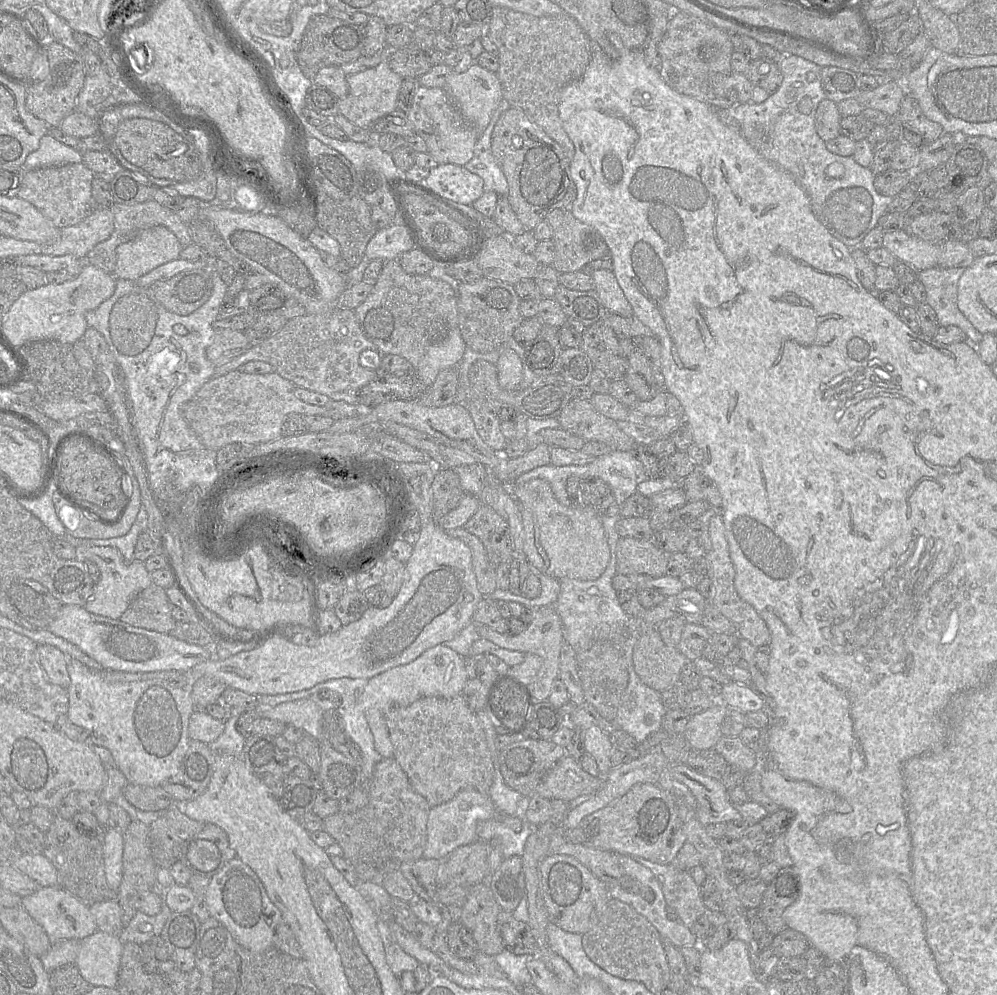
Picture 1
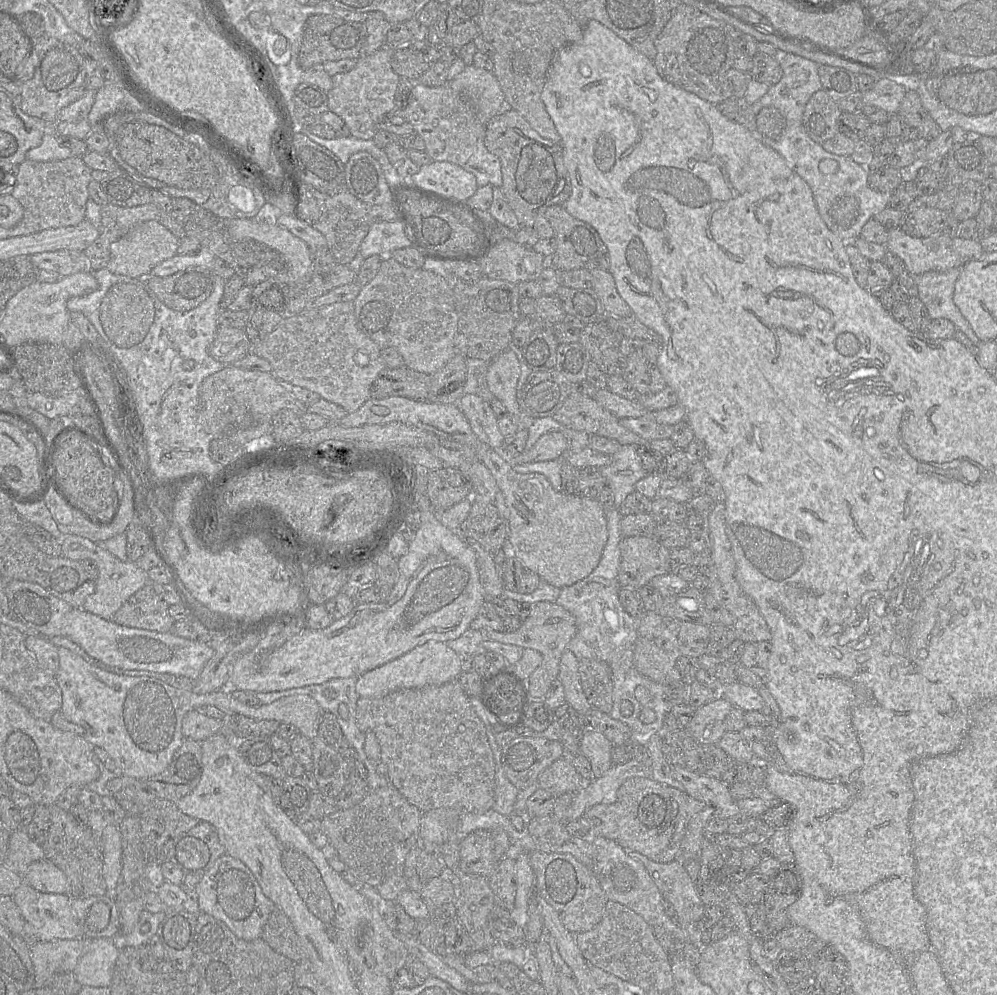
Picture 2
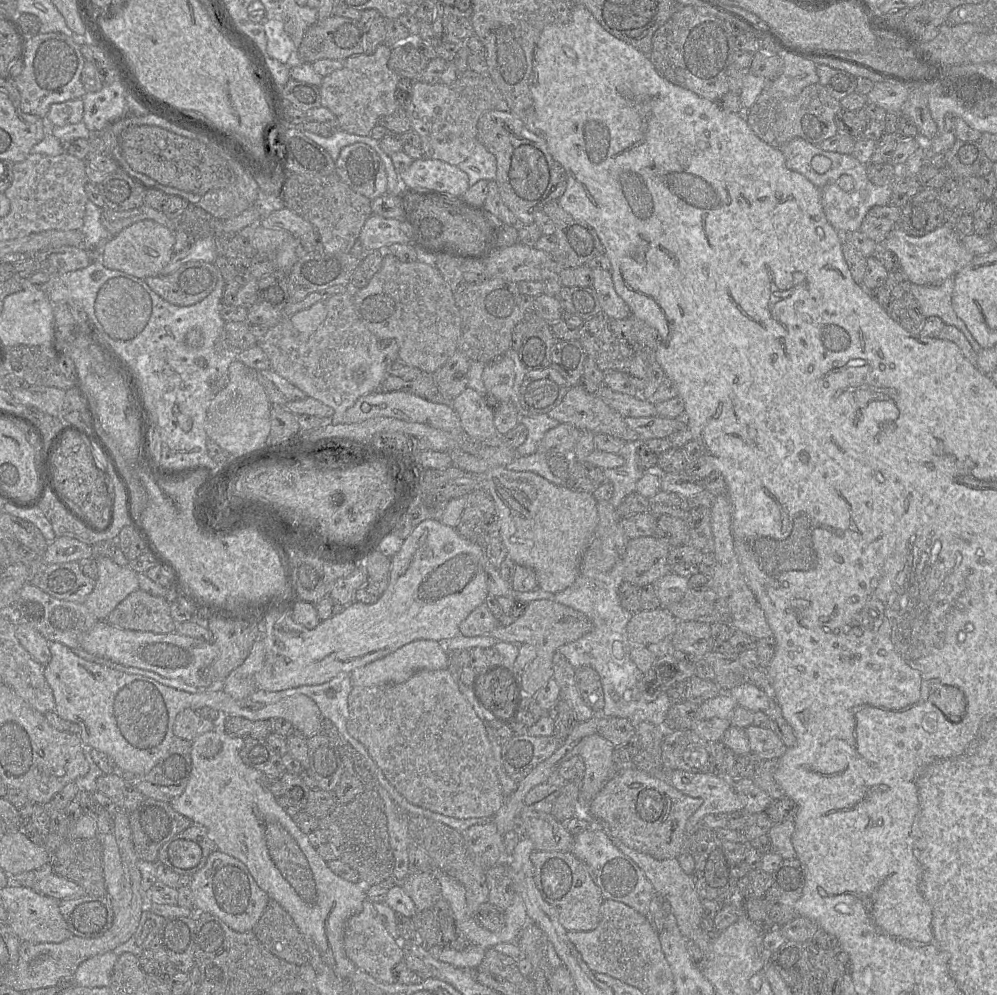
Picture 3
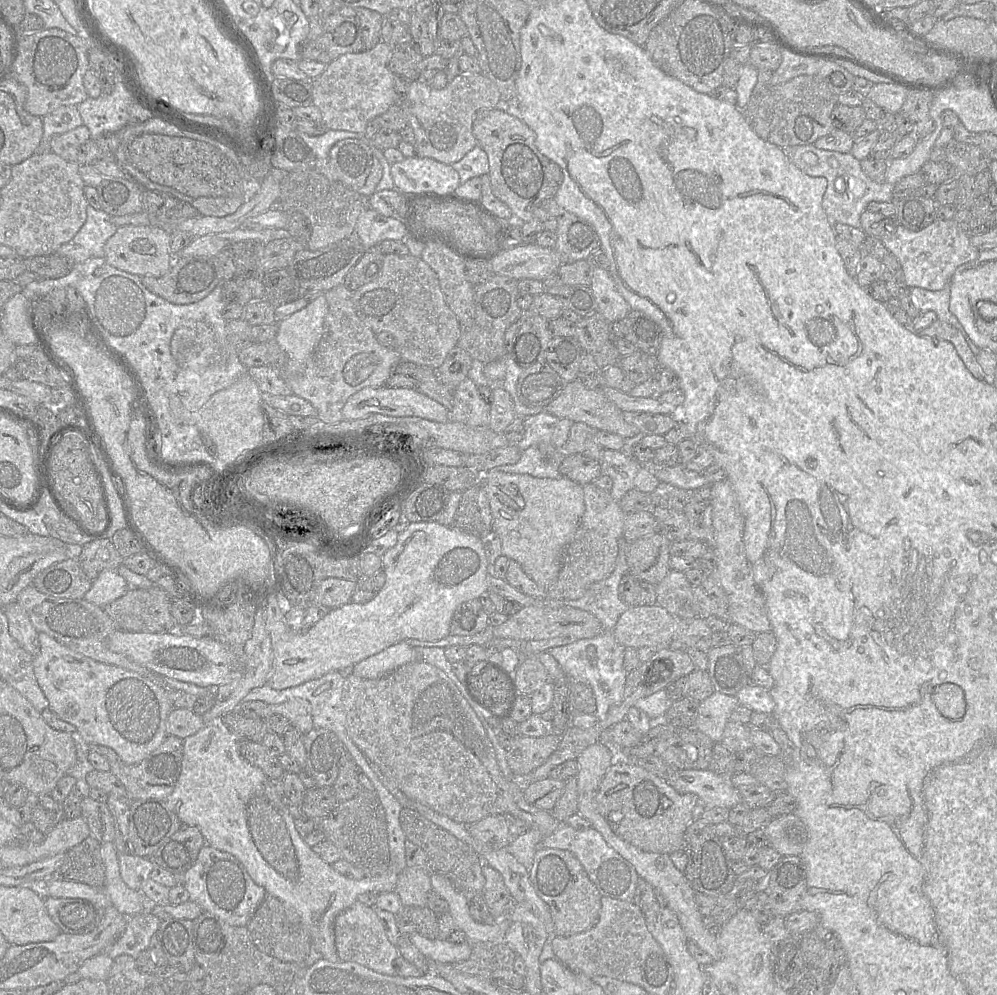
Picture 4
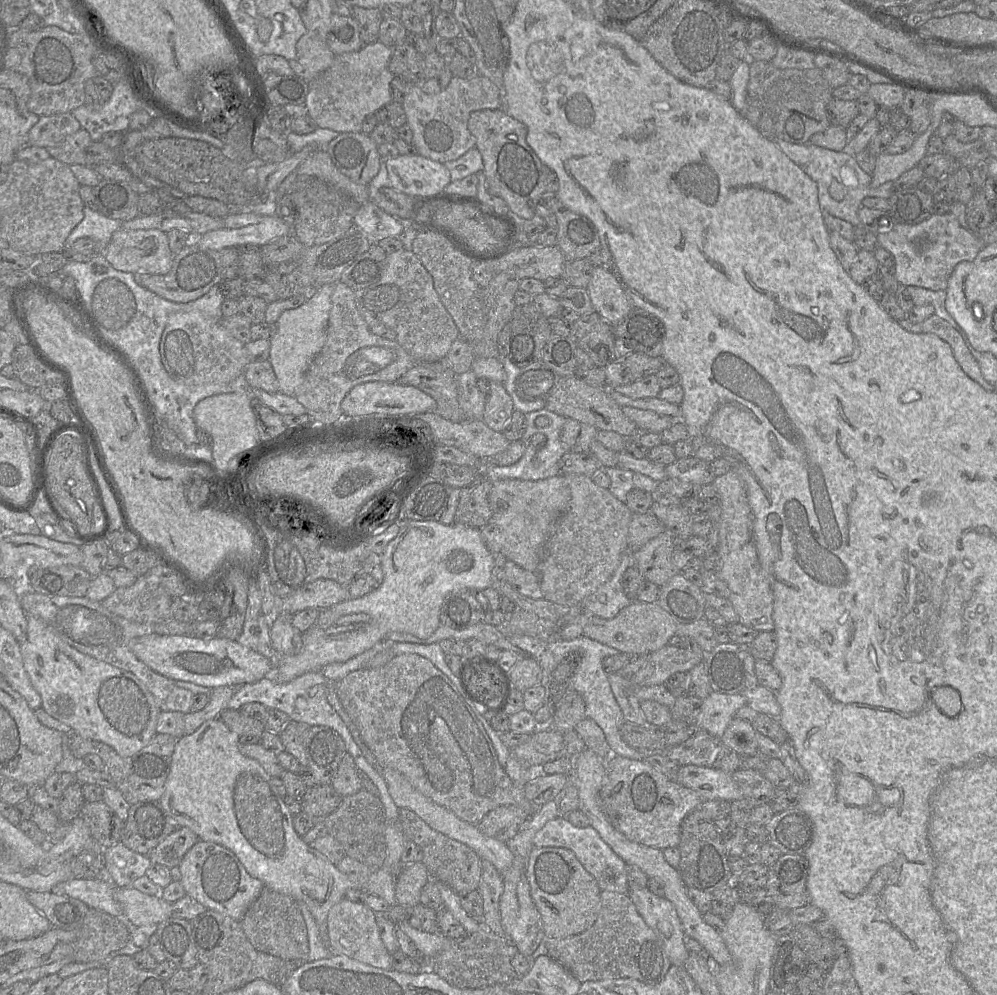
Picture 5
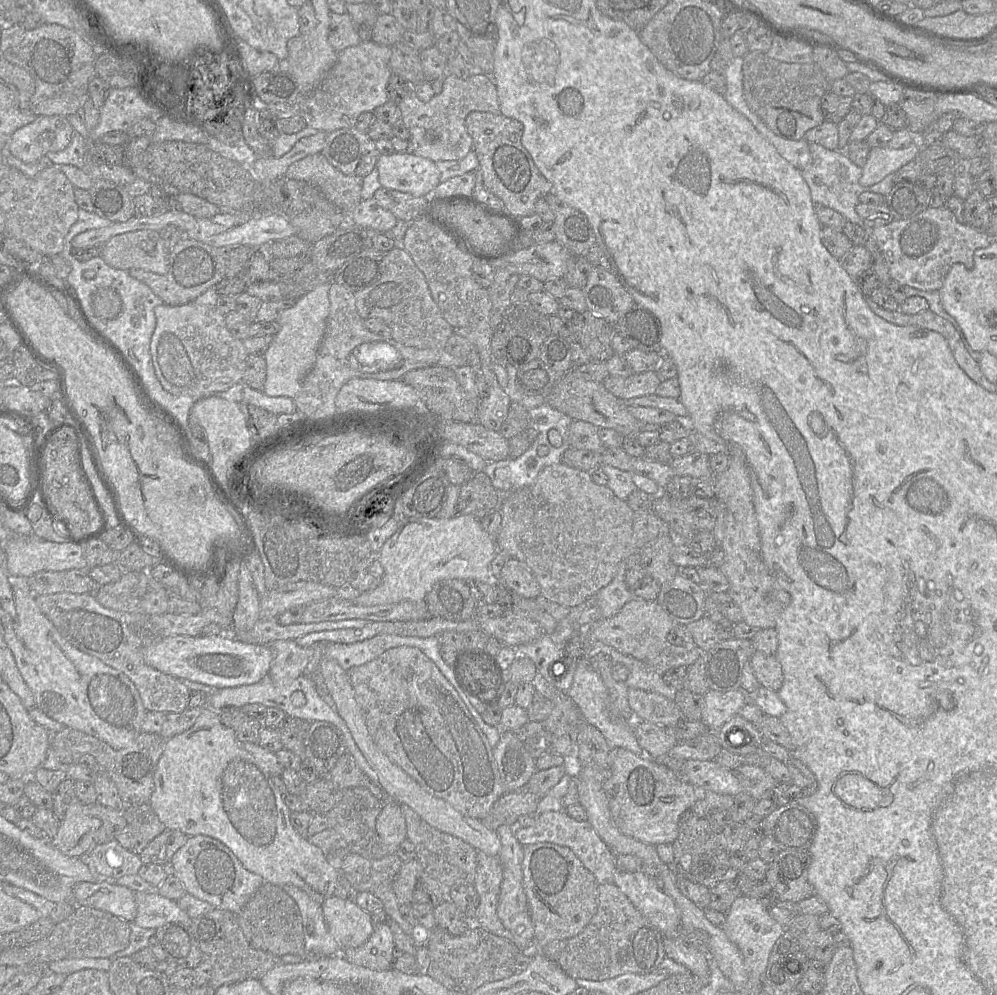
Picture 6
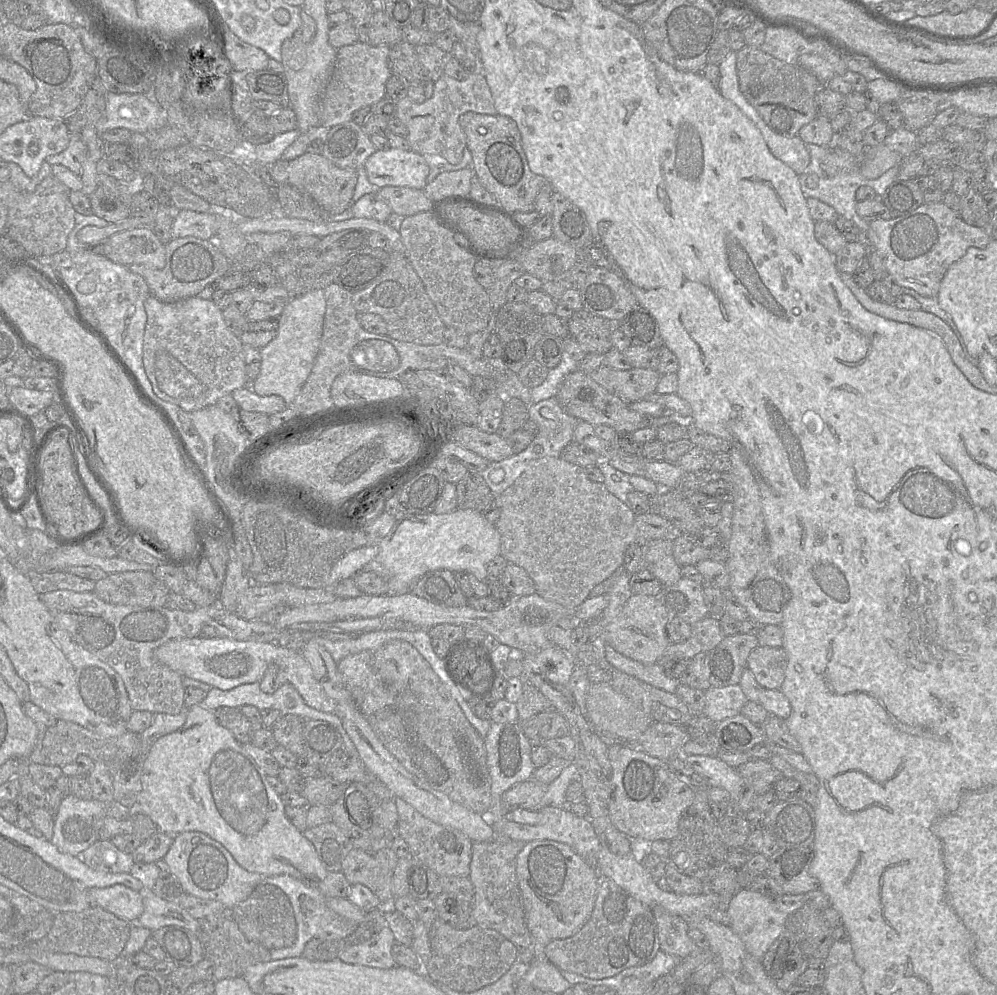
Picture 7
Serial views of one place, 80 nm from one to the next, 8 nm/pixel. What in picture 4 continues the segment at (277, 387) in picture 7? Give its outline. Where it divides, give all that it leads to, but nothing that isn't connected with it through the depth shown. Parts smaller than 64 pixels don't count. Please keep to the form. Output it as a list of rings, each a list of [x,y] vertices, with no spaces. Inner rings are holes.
[[[322,294],[278,323],[275,339],[290,359],[308,360],[320,341],[327,313],[327,300]]]

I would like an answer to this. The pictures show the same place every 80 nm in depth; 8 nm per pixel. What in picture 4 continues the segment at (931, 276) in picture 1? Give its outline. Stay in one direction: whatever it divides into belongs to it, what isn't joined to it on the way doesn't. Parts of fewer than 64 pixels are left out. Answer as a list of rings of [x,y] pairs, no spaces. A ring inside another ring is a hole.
[[[949,285],[945,286],[943,289],[938,291],[930,291],[919,287],[910,287],[909,292],[911,294],[914,306],[916,306],[920,312],[935,312],[939,320],[950,324],[963,334],[972,352],[980,353],[981,349],[979,349],[970,340],[957,318],[949,310]]]

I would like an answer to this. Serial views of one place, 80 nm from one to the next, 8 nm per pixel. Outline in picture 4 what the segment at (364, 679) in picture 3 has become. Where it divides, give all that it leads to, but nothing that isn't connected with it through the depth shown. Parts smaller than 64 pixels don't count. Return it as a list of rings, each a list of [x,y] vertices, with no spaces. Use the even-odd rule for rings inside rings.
[[[400,641],[356,663],[351,668],[351,674],[364,679],[377,679],[416,660],[415,647]]]

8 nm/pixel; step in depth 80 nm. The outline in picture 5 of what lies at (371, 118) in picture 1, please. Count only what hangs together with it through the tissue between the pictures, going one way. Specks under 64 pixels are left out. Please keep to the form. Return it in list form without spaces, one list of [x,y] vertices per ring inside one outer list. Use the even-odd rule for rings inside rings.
[[[376,41],[363,45],[359,50],[336,55],[330,67],[309,82],[305,106],[308,109],[308,116],[314,120],[318,128],[338,133],[362,132],[366,117],[375,115],[377,111],[392,102],[390,83],[394,75],[388,69],[392,50],[393,48]]]

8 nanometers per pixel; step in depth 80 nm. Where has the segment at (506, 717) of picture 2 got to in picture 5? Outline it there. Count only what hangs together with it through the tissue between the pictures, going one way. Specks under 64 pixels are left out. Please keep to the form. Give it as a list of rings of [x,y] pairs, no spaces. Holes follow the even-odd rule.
[[[471,660],[463,664],[460,679],[473,700],[496,710],[504,706],[508,696],[508,683],[498,667]]]

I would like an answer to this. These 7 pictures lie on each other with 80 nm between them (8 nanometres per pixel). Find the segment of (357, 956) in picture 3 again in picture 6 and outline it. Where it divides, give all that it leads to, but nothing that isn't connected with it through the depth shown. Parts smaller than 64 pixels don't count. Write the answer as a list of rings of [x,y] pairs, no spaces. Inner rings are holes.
[[[332,896],[322,904],[322,911],[340,951],[362,946],[373,933],[371,914],[355,902]]]

